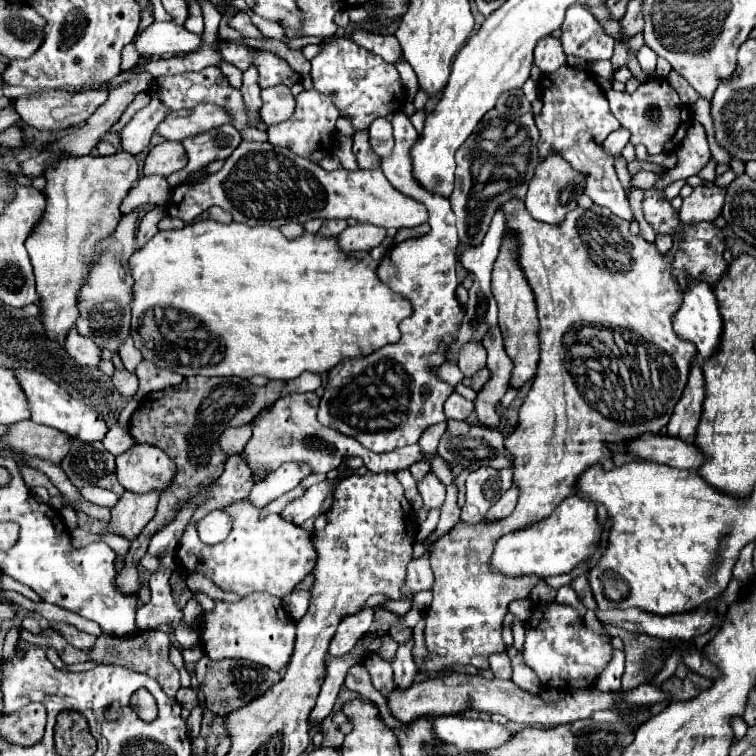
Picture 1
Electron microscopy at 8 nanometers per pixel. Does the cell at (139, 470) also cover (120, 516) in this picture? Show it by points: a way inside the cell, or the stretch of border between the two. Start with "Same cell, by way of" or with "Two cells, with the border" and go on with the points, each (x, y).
Two cells, with the border (126, 491), (134, 492), (137, 494), (148, 494), (149, 492), (157, 491), (160, 495)

